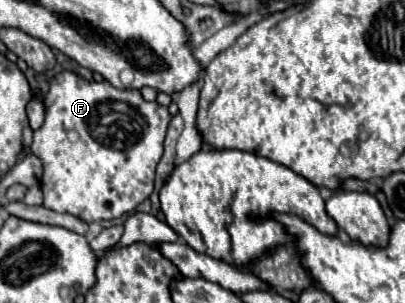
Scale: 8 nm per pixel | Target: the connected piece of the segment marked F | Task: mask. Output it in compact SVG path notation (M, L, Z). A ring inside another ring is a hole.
M61 71L59 75L55 75L51 81L49 81L49 91L43 99L43 105L45 105L45 121L43 125L35 131L35 137L33 137L33 145L31 145L31 153L35 157L41 159L43 163L43 177L41 177L41 191L43 191L43 205L51 211L57 211L57 213L71 213L75 217L81 217L83 221L91 223L91 221L103 221L103 219L117 219L121 217L123 213L131 213L139 203L143 203L151 191L153 191L153 183L155 183L155 167L163 155L163 139L165 139L165 133L167 133L167 125L171 121L171 115L167 111L167 107L159 105L157 101L145 101L141 97L141 91L137 89L117 89L113 87L109 81L85 81L83 77L79 77L77 73L73 71Z

